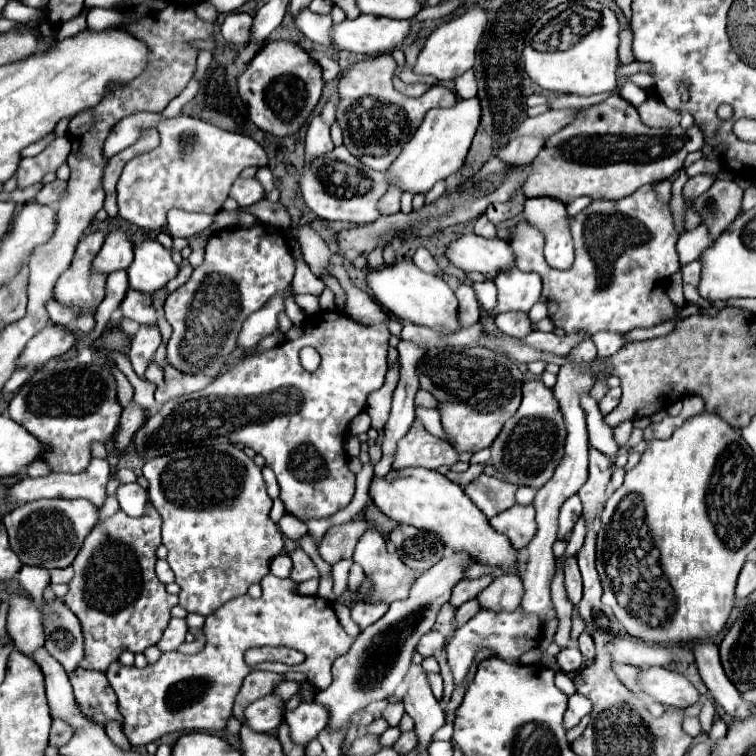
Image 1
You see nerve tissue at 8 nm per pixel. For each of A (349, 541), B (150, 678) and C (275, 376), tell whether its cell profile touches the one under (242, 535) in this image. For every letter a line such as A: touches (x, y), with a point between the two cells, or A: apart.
A: apart
B: touches (225, 603)
C: touches (190, 448)

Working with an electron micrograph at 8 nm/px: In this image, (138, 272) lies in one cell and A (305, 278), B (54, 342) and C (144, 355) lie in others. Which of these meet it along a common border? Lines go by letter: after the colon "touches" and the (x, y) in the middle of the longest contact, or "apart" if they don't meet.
A: apart
B: apart
C: apart

